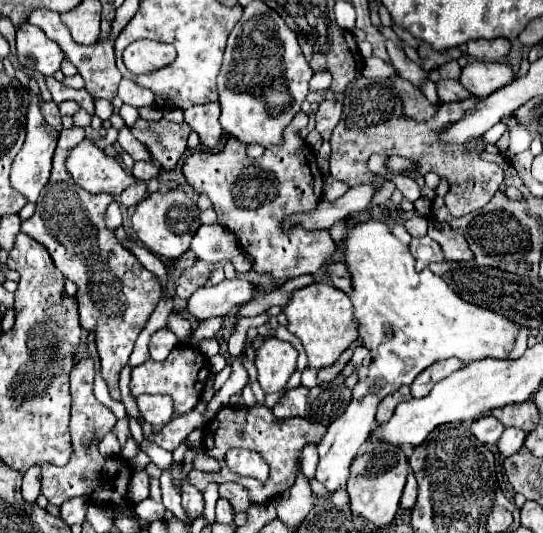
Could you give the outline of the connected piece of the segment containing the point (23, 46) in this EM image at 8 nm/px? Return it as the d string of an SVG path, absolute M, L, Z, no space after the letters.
M22 23L16 29L16 51L18 61L24 67L36 69L44 75L54 75L64 57L58 43L50 41L40 27L30 23Z

